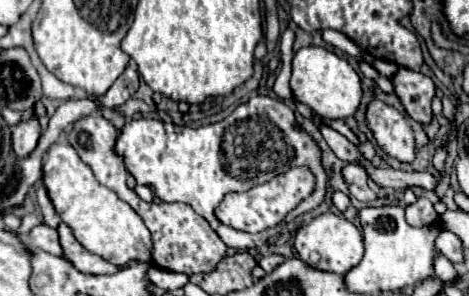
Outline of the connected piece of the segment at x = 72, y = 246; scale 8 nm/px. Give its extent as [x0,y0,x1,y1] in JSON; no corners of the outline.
[58,223,120,275]

